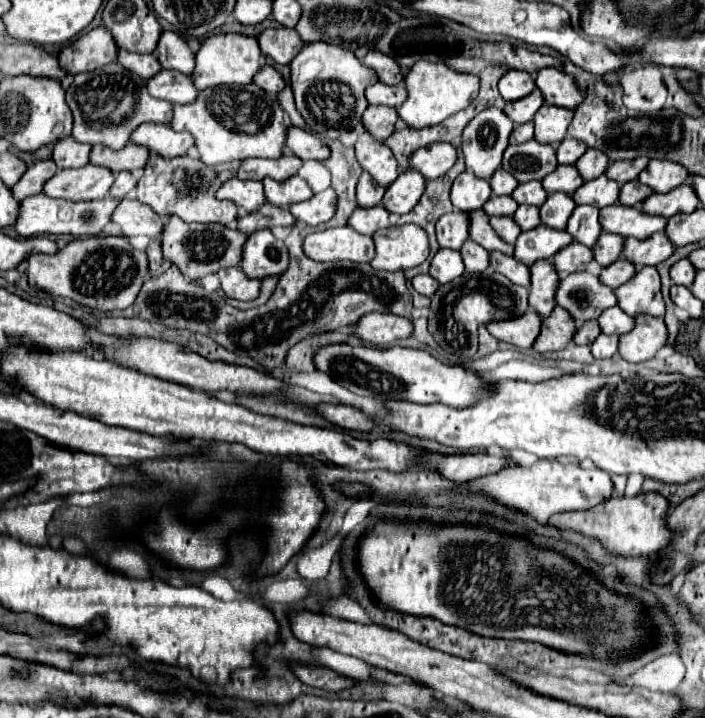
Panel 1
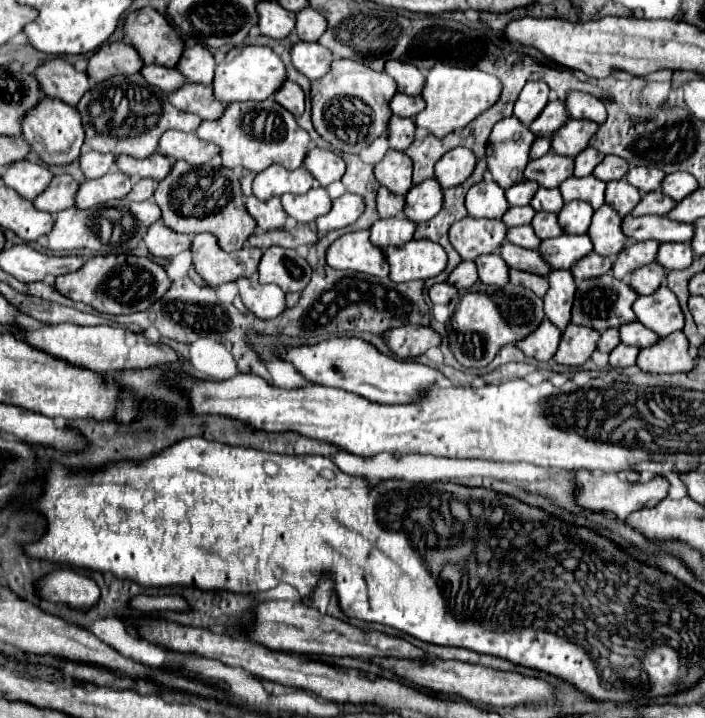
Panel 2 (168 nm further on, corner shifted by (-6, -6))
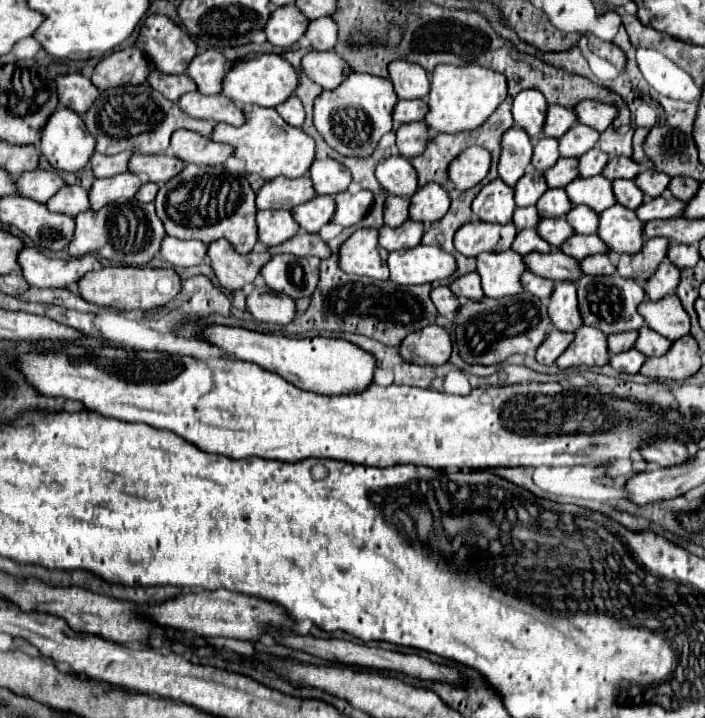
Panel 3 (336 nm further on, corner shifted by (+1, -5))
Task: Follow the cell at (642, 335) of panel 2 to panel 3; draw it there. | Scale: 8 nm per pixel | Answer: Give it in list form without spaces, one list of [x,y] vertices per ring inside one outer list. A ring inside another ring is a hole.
[[[640,327],[638,329],[638,339],[634,343],[634,349],[642,351],[646,357],[652,357],[652,355],[664,355],[668,349],[670,349],[672,341],[658,335],[656,331],[648,329],[648,327]]]

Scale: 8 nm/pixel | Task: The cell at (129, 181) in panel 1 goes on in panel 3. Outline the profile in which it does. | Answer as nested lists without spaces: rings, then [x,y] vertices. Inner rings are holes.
[[[144,183],[144,185],[138,189],[136,199],[142,201],[142,203],[146,203],[146,201],[154,201],[156,193],[158,193],[158,185],[156,185],[156,183]]]

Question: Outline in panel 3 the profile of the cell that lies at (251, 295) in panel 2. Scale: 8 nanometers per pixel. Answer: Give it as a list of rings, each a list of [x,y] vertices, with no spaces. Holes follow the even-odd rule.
[[[254,287],[246,295],[246,309],[252,313],[254,319],[266,323],[290,323],[294,319],[294,299],[288,295],[260,291]]]

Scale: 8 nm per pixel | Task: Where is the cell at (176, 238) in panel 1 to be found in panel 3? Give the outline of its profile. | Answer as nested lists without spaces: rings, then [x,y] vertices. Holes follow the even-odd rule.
[[[226,239],[212,241],[206,255],[214,275],[224,289],[242,289],[246,283],[252,283],[260,267],[270,259],[270,255],[264,251],[250,251],[240,255]]]

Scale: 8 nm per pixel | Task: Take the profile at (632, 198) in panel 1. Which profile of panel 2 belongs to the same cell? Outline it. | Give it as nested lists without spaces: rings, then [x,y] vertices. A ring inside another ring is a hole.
[[[663,190],[657,192],[649,192],[643,194],[641,202],[637,204],[637,208],[633,210],[633,216],[645,216],[645,214],[659,214],[659,216],[667,216],[673,210],[675,202],[663,194]]]

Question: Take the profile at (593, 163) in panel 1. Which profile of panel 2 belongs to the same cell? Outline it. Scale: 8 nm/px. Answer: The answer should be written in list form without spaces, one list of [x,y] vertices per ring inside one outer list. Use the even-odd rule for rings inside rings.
[[[605,156],[605,160],[595,168],[593,176],[601,178],[603,182],[609,182],[609,180],[621,180],[621,178],[625,178],[627,172],[629,172],[627,160],[617,158],[617,156]]]

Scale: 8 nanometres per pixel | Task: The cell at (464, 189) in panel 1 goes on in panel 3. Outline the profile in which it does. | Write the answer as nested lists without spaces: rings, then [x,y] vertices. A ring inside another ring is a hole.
[[[494,179],[484,185],[472,201],[472,213],[480,221],[490,223],[508,223],[512,219],[514,209],[514,191],[502,179]]]

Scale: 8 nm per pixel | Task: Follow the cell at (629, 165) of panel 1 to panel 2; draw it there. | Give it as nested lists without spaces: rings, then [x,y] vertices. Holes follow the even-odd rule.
[[[631,168],[629,176],[625,176],[625,178],[629,184],[639,188],[643,194],[647,194],[647,192],[661,188],[665,172],[661,172],[657,168]]]

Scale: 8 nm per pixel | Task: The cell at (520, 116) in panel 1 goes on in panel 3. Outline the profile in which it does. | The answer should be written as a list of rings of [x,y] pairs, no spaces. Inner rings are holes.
[[[548,105],[546,111],[546,127],[542,129],[546,137],[562,137],[572,125],[576,123],[576,115],[572,109],[558,107],[558,105]]]

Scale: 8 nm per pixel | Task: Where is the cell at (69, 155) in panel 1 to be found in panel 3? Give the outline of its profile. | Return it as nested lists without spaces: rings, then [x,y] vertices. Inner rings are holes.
[[[122,151],[122,153],[118,153],[118,155],[94,153],[94,155],[90,157],[90,165],[92,165],[94,177],[112,177],[112,175],[124,173],[130,155],[132,155],[130,151]]]

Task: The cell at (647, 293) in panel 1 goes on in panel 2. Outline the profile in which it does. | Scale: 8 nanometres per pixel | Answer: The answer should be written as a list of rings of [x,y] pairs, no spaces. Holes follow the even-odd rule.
[[[667,286],[659,288],[653,296],[639,296],[633,304],[633,310],[639,322],[659,336],[669,336],[685,326],[685,316],[677,296]]]

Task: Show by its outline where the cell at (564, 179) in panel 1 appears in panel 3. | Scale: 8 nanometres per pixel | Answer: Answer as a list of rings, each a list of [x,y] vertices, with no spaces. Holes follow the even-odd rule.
[[[602,175],[596,177],[578,177],[574,183],[568,183],[564,187],[566,195],[570,195],[572,205],[588,205],[596,213],[602,213],[610,205],[616,203],[612,193],[612,181],[608,181]]]

